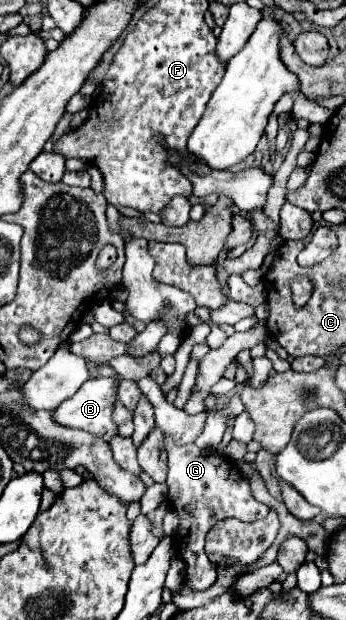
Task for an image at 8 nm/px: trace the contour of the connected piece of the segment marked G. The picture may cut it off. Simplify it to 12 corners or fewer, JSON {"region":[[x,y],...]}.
{"region":[[177,446],[167,502],[185,584],[207,590],[209,528],[265,518],[237,464],[217,450]]}

